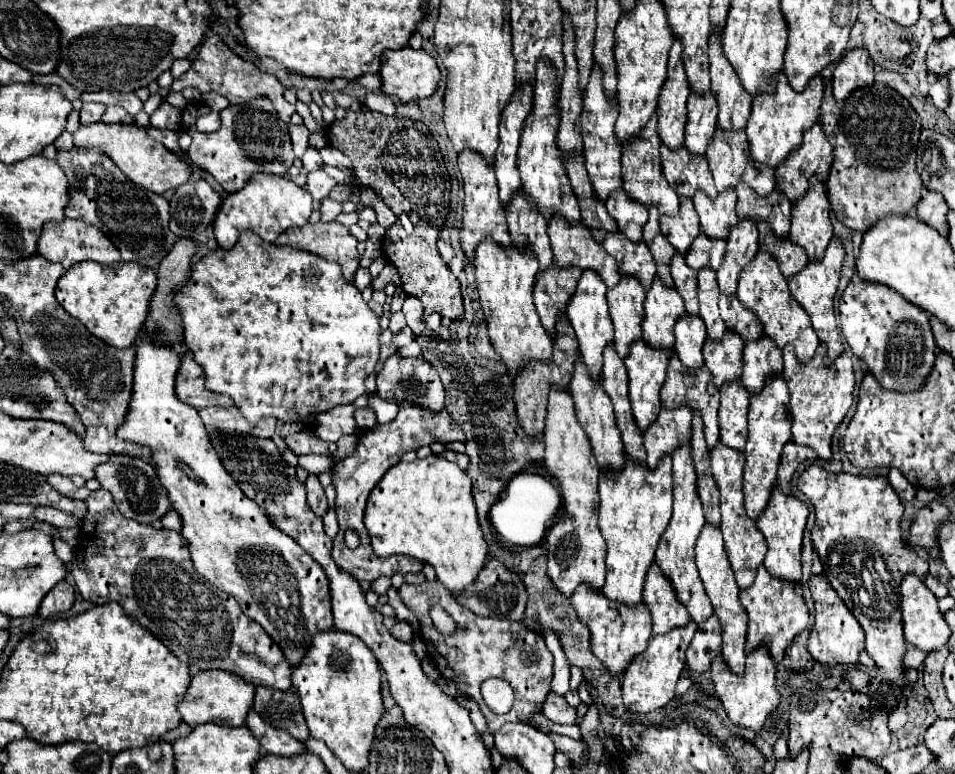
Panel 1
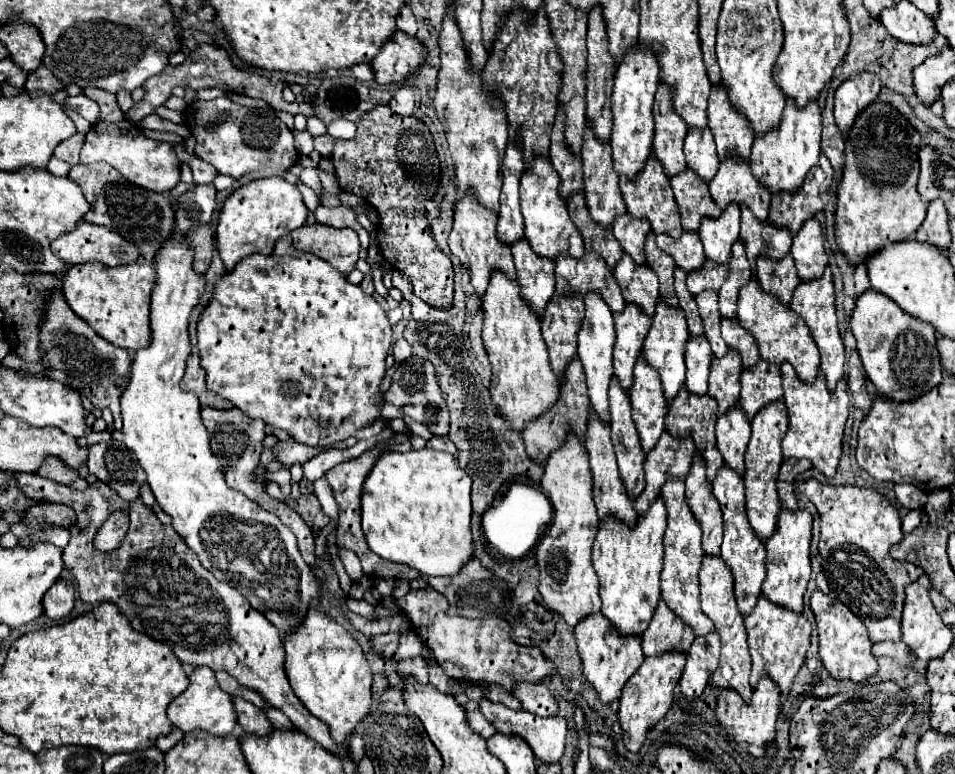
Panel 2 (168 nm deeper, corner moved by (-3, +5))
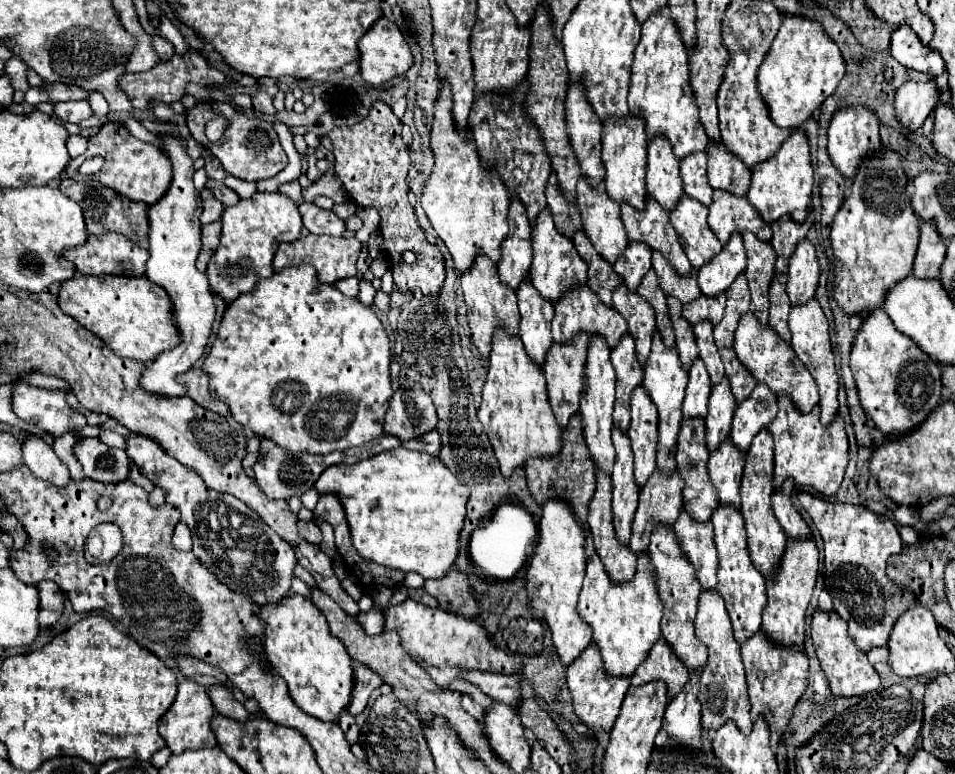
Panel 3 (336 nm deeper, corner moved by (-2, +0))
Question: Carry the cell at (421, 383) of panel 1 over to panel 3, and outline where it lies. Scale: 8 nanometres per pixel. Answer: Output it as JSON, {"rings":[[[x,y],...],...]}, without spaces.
{"rings":[[[407,381],[395,391],[389,403],[383,431],[399,441],[409,441],[433,431],[435,423],[437,415],[431,397],[421,389],[419,383]]]}

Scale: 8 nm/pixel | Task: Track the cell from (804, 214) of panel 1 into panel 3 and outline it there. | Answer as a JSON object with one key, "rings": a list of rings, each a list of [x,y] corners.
{"rings":[[[803,239],[793,253],[787,273],[787,295],[791,305],[805,305],[815,295],[819,281],[819,261],[815,257],[815,247],[807,239]]]}

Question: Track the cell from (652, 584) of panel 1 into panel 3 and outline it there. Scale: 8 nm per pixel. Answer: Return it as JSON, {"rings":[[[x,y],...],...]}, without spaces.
{"rings":[[[659,639],[653,649],[649,651],[649,657],[645,659],[643,665],[637,667],[635,675],[631,677],[631,685],[639,687],[651,681],[663,681],[667,685],[667,695],[673,699],[689,681],[689,673],[685,665],[673,657],[673,651],[669,645]]]}

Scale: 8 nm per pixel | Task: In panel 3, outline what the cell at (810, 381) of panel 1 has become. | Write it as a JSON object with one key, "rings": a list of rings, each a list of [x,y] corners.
{"rings":[[[781,395],[777,401],[779,401],[779,413],[767,425],[775,441],[773,487],[779,489],[779,485],[785,479],[793,479],[795,485],[807,485],[827,497],[835,495],[843,481],[845,467],[849,463],[849,445],[841,415],[837,415],[829,427],[823,427],[819,421],[819,405],[811,413],[803,415],[801,411],[797,411],[797,407],[791,403],[789,397]]]}

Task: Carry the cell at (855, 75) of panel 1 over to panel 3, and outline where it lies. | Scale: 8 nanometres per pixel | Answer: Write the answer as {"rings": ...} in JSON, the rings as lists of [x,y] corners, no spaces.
{"rings":[[[847,107],[841,109],[831,125],[829,125],[829,145],[827,145],[827,153],[829,159],[833,161],[833,165],[837,167],[837,171],[845,177],[845,179],[853,179],[857,173],[857,165],[861,165],[861,159],[869,157],[869,153],[877,153],[877,149],[881,149],[881,141],[879,141],[879,121],[877,117],[863,107]]]}

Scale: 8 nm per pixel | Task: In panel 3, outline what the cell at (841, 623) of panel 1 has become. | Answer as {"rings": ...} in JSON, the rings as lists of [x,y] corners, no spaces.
{"rings":[[[817,609],[813,613],[811,621],[811,637],[813,637],[813,647],[819,657],[819,663],[827,675],[829,689],[835,697],[853,697],[853,695],[865,695],[869,691],[875,691],[879,687],[879,673],[875,667],[867,661],[867,655],[853,645],[853,641],[847,635],[847,625],[845,621],[835,613],[825,613]]]}

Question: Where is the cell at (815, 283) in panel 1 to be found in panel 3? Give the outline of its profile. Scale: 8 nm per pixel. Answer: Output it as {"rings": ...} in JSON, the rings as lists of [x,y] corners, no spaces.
{"rings":[[[811,299],[807,305],[791,307],[789,331],[793,335],[791,347],[793,347],[795,355],[801,359],[801,363],[805,363],[807,371],[813,375],[813,379],[819,387],[819,407],[821,407],[819,419],[821,419],[821,425],[827,427],[839,411],[839,405],[837,405],[839,377],[835,373],[835,361],[833,361],[835,357],[833,357],[833,349],[831,349],[831,343],[829,343],[829,323],[827,323],[827,317],[825,317],[817,299]]]}

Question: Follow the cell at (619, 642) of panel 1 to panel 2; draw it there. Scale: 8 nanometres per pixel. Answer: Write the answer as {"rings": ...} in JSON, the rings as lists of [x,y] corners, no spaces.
{"rings":[[[596,612],[594,616],[588,616],[588,620],[582,620],[576,632],[578,652],[584,666],[584,676],[588,682],[594,684],[596,692],[600,694],[600,700],[604,704],[614,702],[620,698],[620,690],[626,684],[626,680],[636,672],[636,668],[644,662],[642,656],[642,640],[640,636],[618,636],[618,630],[602,616],[602,612]]]}

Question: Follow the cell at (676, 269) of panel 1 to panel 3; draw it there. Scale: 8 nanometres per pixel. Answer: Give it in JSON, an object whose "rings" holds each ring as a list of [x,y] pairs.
{"rings":[[[667,297],[667,307],[669,307],[669,319],[675,329],[675,343],[677,343],[677,353],[681,357],[683,367],[689,371],[693,361],[697,359],[697,345],[695,345],[695,335],[693,327],[681,317],[681,303],[675,297]]]}

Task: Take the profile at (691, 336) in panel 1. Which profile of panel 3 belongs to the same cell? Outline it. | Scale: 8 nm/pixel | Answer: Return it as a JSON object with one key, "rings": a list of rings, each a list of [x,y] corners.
{"rings":[[[697,359],[689,369],[689,383],[685,389],[685,403],[683,403],[683,419],[705,419],[709,393],[711,393],[711,381],[709,381],[707,369],[703,361]]]}

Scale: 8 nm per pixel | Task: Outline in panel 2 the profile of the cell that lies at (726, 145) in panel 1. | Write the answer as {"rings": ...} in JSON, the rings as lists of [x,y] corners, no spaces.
{"rings":[[[734,156],[732,160],[720,160],[718,172],[710,182],[710,194],[720,208],[730,202],[746,204],[756,218],[768,218],[770,190],[754,180],[750,164],[744,160],[734,160]]]}

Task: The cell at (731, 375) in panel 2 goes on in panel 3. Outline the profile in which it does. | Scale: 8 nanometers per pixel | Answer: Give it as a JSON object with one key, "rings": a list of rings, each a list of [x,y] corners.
{"rings":[[[723,379],[711,391],[709,413],[705,417],[705,443],[707,443],[709,453],[713,453],[729,437],[735,407],[737,403],[729,389],[729,381]]]}

